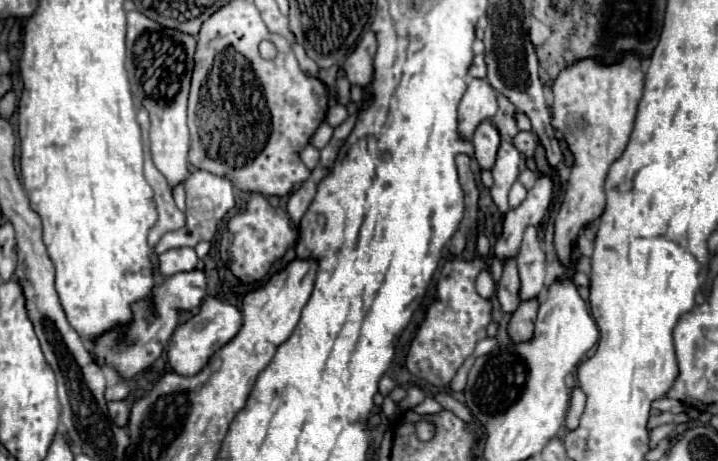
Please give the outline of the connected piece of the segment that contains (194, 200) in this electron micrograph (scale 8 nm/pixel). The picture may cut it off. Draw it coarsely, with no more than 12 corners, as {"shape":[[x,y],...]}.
{"shape":[[195,170],[185,182],[187,222],[153,248],[211,240],[235,206],[225,176]]}

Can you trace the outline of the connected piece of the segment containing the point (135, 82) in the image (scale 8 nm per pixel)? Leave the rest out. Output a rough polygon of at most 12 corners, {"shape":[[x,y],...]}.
{"shape":[[127,12],[131,92],[171,188],[189,176],[195,36]]}

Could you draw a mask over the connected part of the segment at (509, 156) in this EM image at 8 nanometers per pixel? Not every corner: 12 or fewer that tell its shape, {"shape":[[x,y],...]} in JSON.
{"shape":[[501,142],[493,172],[491,198],[509,212],[507,194],[519,176],[519,150]]}

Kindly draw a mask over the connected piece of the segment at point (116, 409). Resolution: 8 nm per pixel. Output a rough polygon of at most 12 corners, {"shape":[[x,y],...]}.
{"shape":[[109,402],[109,416],[125,428],[129,408],[125,402]]}

